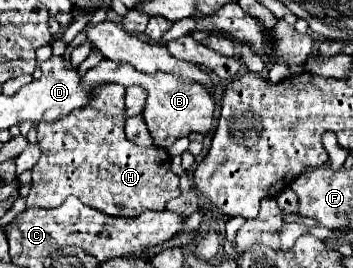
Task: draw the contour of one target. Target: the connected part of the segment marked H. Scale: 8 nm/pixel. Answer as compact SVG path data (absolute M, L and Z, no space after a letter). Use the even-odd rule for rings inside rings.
M109 83L101 87L101 95L89 103L89 107L77 109L67 117L55 123L39 123L39 139L43 153L39 163L33 167L33 187L27 195L29 207L57 207L69 195L77 195L85 205L111 215L111 217L137 217L143 211L163 211L167 201L181 195L179 177L169 167L169 153L161 147L139 147L131 143L125 133L125 87L117 83Z

